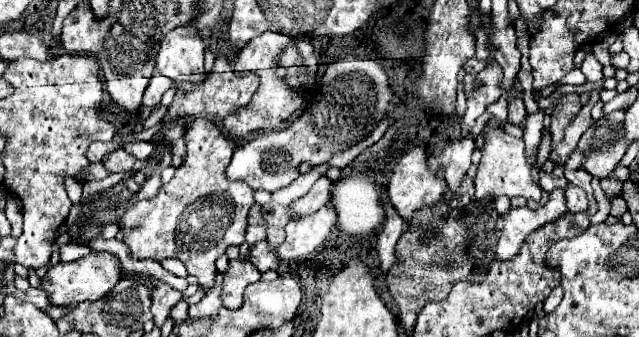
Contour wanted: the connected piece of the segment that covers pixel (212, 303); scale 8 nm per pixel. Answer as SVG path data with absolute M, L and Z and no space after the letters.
M218 274L216 286L198 304L194 304L194 306L188 308L188 314L192 318L216 318L218 308L222 308L222 300L220 300L220 280L222 280L222 274Z

